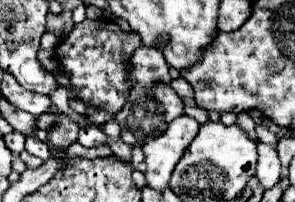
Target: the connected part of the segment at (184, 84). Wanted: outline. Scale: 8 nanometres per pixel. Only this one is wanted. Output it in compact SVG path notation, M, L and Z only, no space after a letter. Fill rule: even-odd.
M176 79L176 81L172 81L172 87L174 87L174 91L176 91L182 99L186 99L186 97L192 97L192 95L194 95L192 85L190 85L186 79Z

